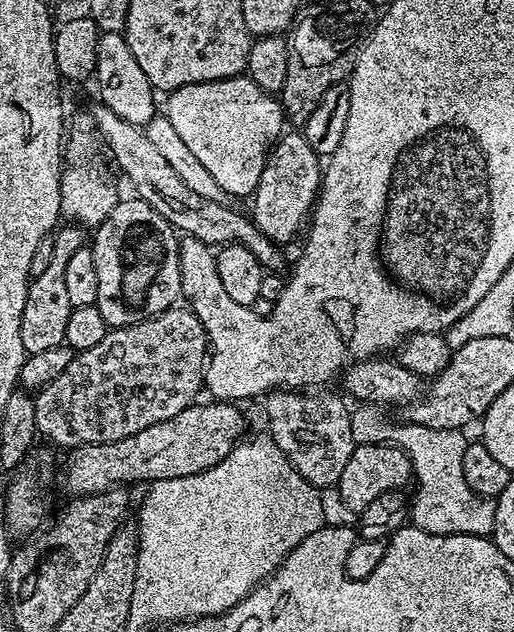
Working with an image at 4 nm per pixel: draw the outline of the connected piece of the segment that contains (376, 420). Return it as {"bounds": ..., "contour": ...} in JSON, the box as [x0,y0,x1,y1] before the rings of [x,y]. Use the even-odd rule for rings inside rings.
{"bounds":[350,403,496,537],"contour":[[[360,403],[351,410],[350,435],[357,445],[395,445],[403,449],[412,461],[415,480],[420,480],[420,494],[410,501],[411,524],[417,529],[434,535],[474,535],[488,537],[494,527],[496,502],[491,497],[479,497],[466,484],[462,475],[462,455],[466,455],[469,438],[459,429],[426,427],[405,420],[404,425],[380,417],[373,404]]]}

